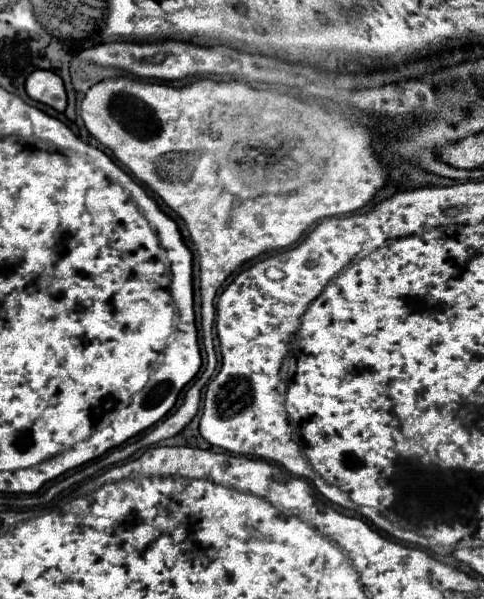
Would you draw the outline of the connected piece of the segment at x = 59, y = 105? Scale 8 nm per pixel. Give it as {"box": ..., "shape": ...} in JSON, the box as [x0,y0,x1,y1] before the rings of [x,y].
{"box":[25,71,67,113],"shape":[[[33,71],[25,83],[27,95],[39,103],[53,107],[55,111],[63,113],[67,107],[67,93],[63,79],[53,71]]]}

